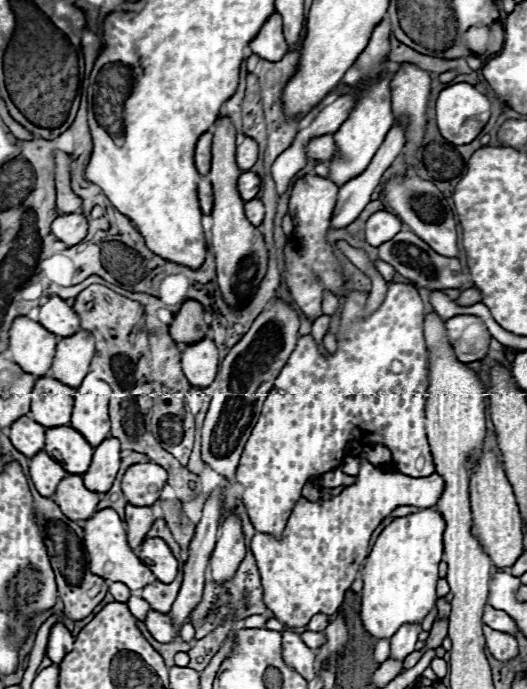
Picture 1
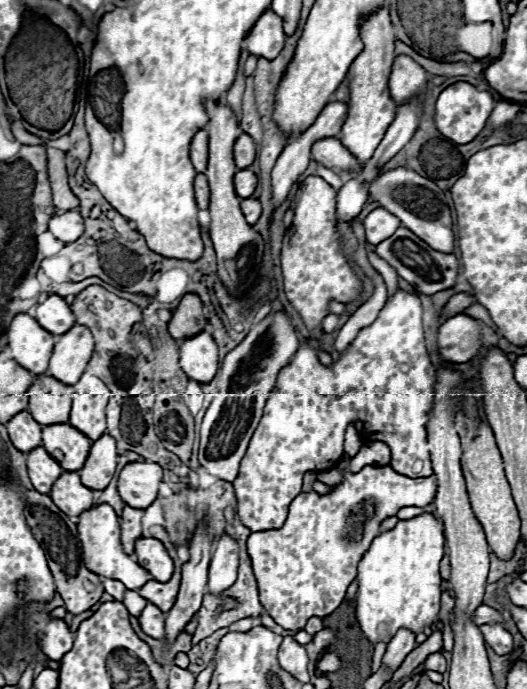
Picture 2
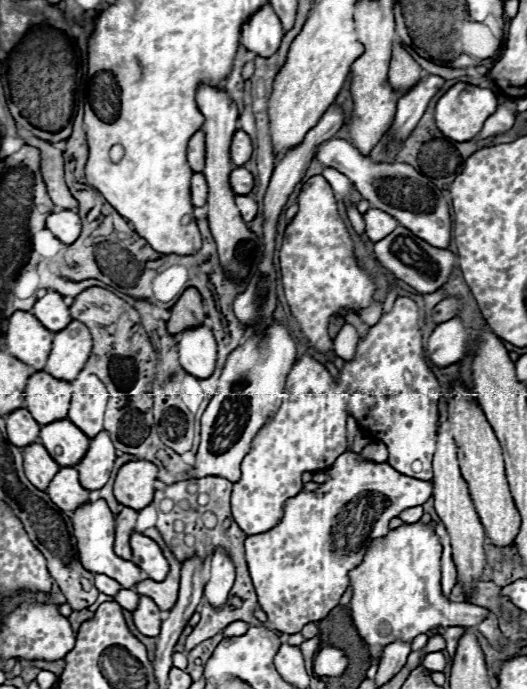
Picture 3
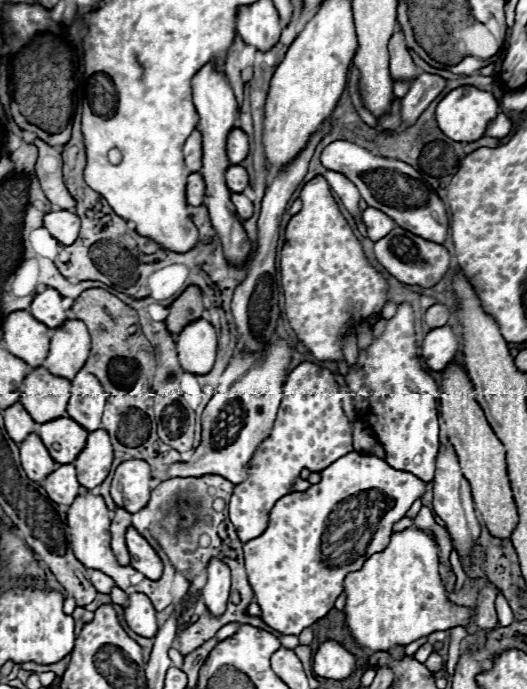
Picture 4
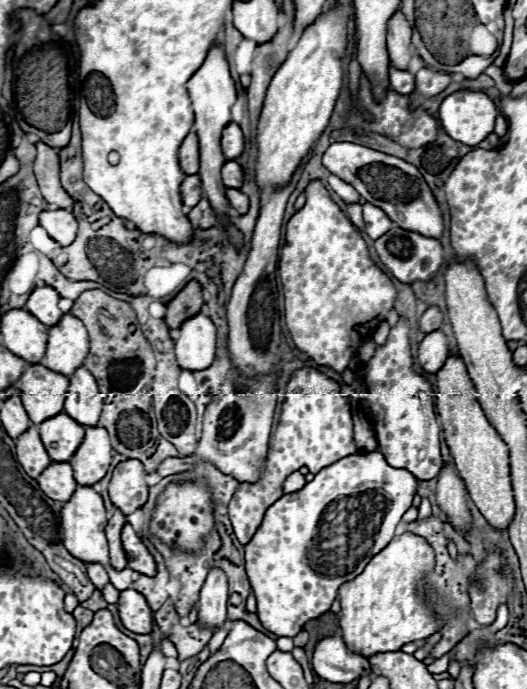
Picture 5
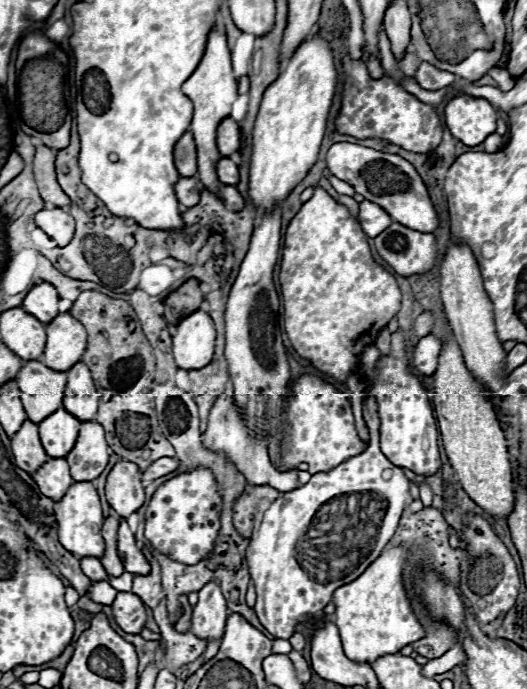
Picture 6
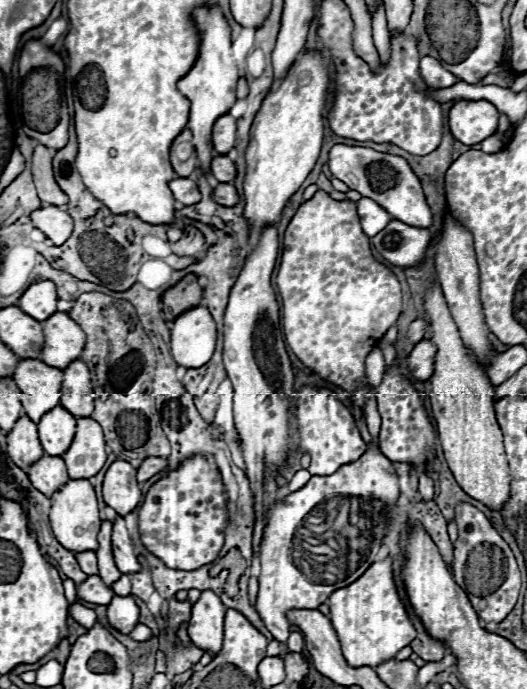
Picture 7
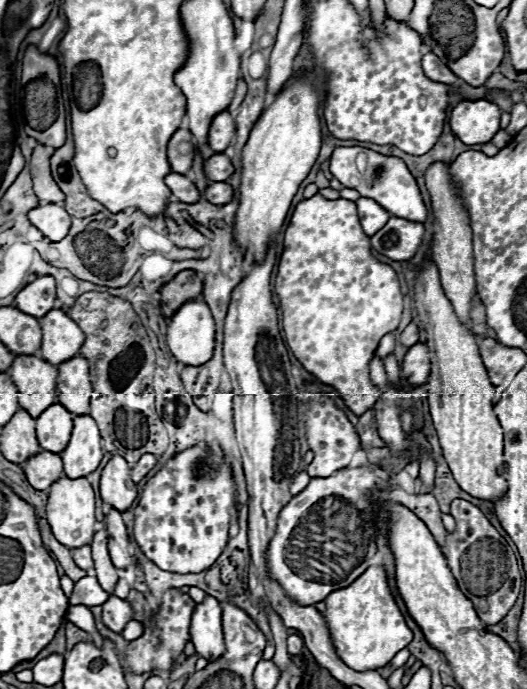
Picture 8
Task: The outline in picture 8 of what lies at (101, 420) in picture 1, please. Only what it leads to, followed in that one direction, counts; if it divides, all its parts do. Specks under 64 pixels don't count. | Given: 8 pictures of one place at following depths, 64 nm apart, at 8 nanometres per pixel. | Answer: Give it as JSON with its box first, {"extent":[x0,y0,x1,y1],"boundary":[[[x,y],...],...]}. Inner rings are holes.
{"extent":[56,356,90,416],"boundary":[[[74,356],[58,366],[58,396],[56,400],[74,416],[90,412],[90,374],[88,362],[82,356]]]}

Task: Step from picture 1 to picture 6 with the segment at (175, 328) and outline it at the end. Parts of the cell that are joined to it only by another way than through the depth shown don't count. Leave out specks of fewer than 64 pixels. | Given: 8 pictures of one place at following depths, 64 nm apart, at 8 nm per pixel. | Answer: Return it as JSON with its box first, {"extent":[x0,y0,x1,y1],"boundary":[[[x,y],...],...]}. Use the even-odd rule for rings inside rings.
{"extent":[164,278,204,326],"boundary":[[[190,278],[164,300],[164,306],[166,306],[164,318],[170,326],[176,326],[182,318],[190,316],[192,312],[196,312],[200,308],[204,296],[202,296],[198,284],[200,282],[196,278]]]}

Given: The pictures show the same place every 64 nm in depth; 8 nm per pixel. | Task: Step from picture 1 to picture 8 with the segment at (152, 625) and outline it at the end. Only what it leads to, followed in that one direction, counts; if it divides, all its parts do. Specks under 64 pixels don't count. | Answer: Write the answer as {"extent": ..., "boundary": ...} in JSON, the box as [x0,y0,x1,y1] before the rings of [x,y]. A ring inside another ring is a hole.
{"extent":[102,596,132,632],"boundary":[[[110,596],[108,602],[102,604],[102,620],[110,630],[122,632],[126,628],[126,624],[132,620],[130,602],[122,600],[118,596]]]}

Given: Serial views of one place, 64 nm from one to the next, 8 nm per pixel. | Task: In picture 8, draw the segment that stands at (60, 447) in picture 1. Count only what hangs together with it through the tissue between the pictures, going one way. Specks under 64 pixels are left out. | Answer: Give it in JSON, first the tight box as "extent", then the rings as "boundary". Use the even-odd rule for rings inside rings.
{"extent":[36,404,74,454],"boundary":[[[52,404],[36,418],[36,434],[38,442],[44,450],[52,454],[60,454],[70,440],[74,416],[60,404]]]}

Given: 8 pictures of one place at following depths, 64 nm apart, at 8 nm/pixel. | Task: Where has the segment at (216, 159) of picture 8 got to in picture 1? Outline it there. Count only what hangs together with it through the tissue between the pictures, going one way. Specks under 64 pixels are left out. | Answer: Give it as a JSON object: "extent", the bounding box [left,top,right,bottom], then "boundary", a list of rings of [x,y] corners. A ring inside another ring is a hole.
{"extent":[238,172,260,202],"boundary":[[[242,172],[238,178],[238,190],[244,202],[254,200],[260,190],[260,178],[254,172]]]}

